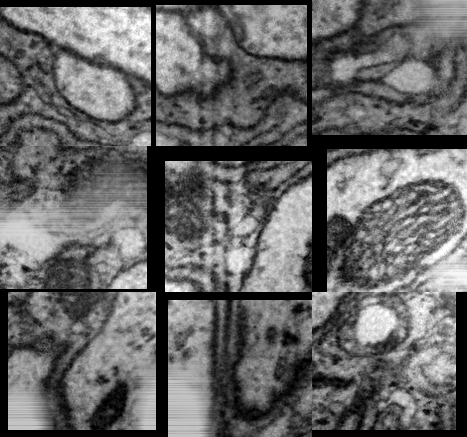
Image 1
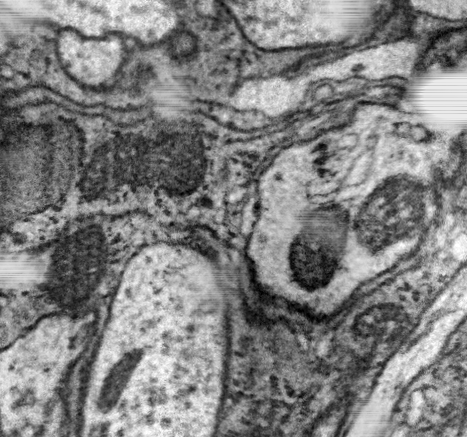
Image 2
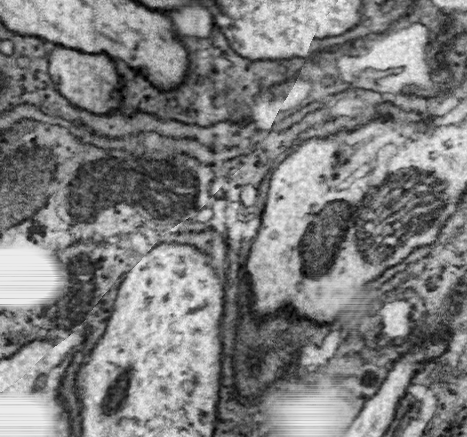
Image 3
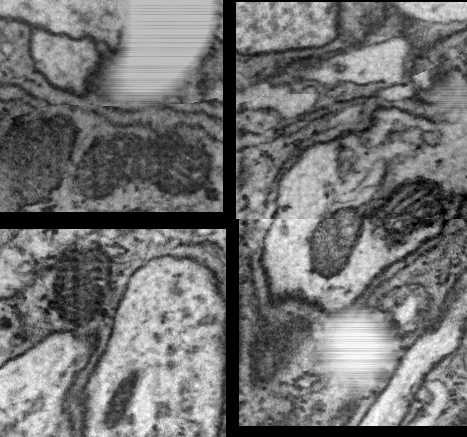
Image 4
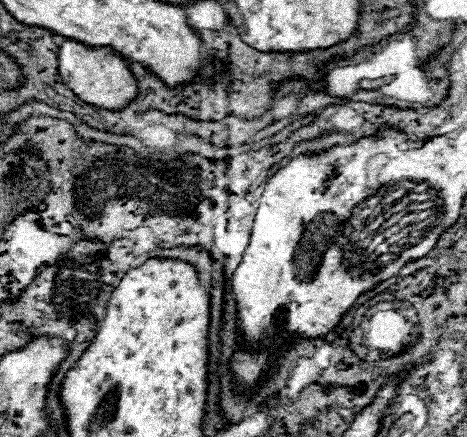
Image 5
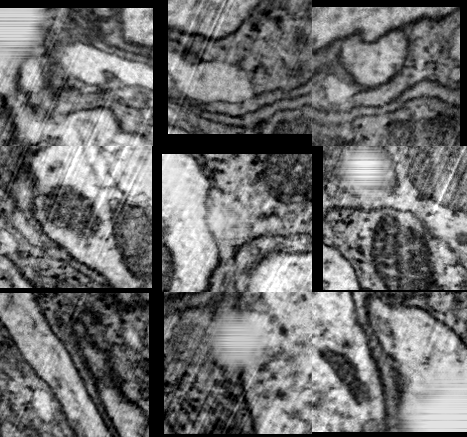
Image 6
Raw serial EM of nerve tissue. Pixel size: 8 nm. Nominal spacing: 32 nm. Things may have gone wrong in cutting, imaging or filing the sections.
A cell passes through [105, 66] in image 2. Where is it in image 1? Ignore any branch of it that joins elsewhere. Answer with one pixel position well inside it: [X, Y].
[103, 93]

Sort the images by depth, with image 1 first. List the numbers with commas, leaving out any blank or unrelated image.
1, 5, 3, 4, 2, 6

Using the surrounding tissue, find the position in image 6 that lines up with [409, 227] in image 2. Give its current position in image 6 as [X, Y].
[53, 225]

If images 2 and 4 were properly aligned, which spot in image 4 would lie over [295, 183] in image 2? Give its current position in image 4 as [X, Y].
[318, 181]

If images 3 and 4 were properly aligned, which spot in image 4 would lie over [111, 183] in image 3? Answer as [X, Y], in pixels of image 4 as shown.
[122, 164]

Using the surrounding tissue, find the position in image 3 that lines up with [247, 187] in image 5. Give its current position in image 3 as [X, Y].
[255, 177]

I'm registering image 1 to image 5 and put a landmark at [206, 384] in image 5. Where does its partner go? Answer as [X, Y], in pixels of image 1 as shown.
[218, 392]

